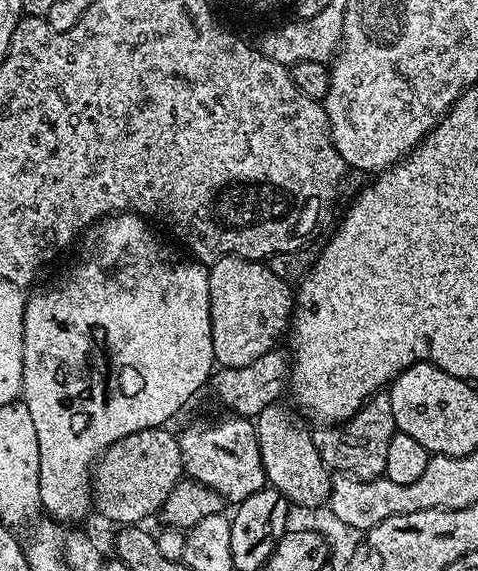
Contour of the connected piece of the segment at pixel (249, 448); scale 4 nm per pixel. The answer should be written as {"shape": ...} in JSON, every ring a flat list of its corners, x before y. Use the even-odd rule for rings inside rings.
{"shape":[[228,417,217,423,196,423,179,432,185,476,218,493,229,504,240,503,266,486,256,424,248,417]]}

